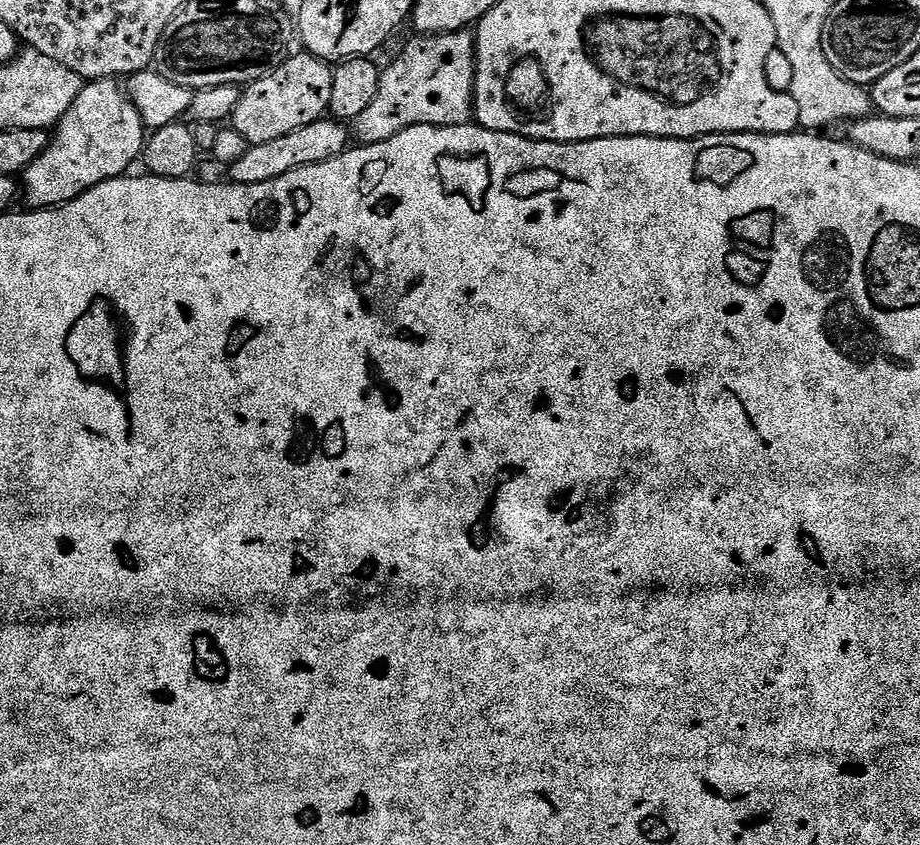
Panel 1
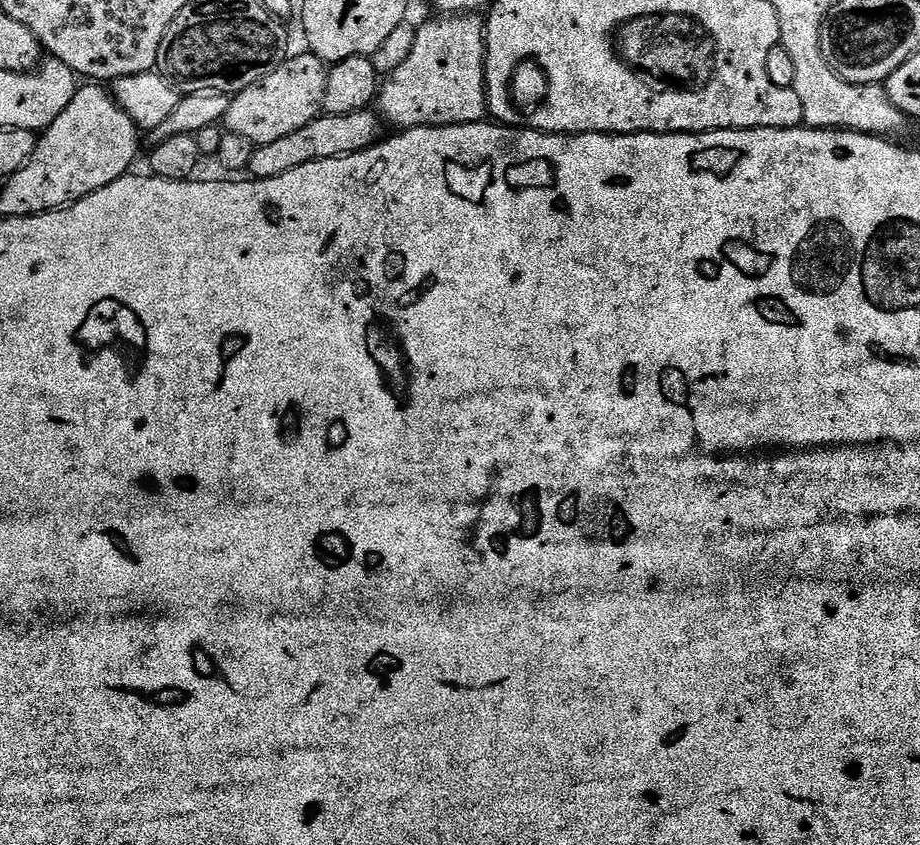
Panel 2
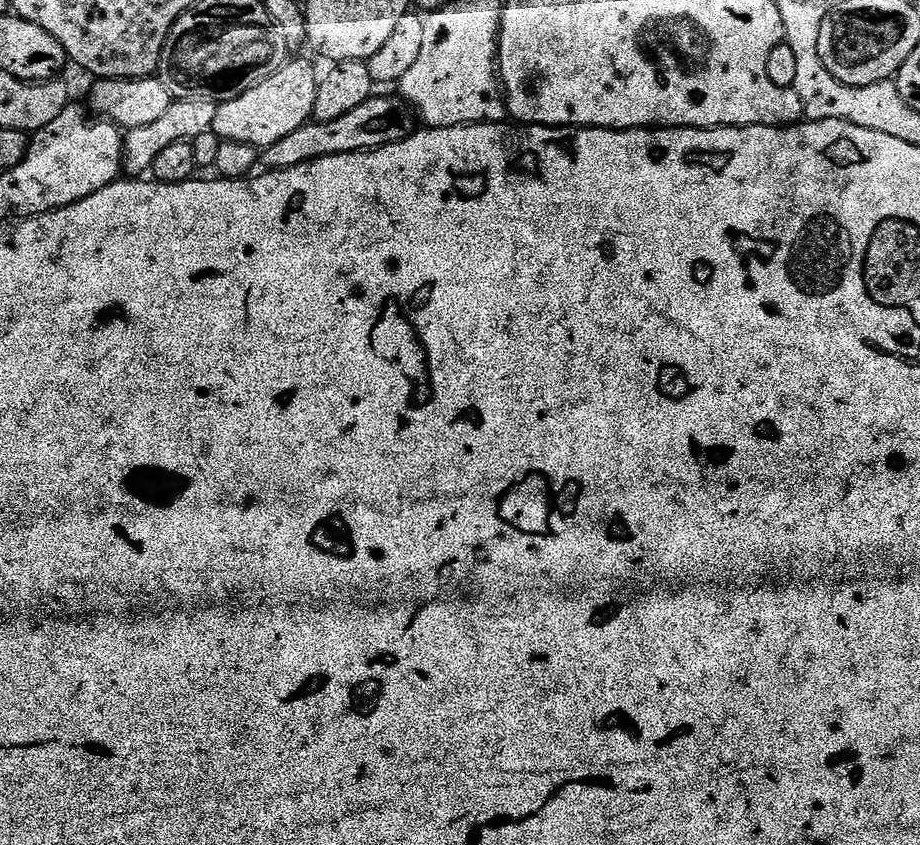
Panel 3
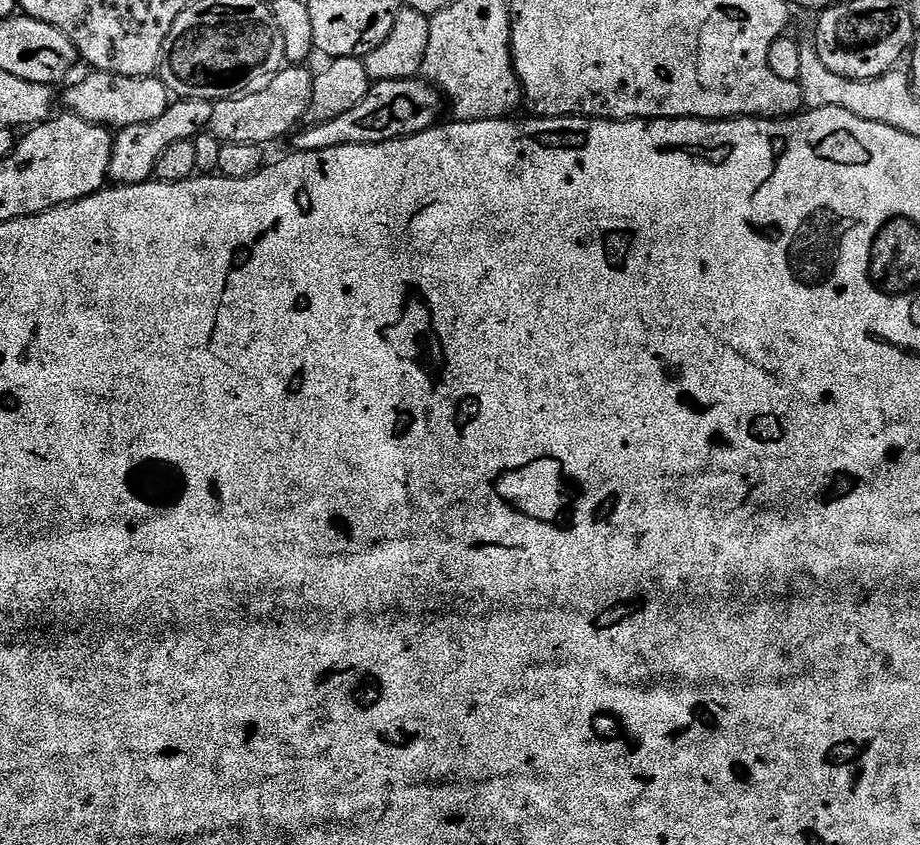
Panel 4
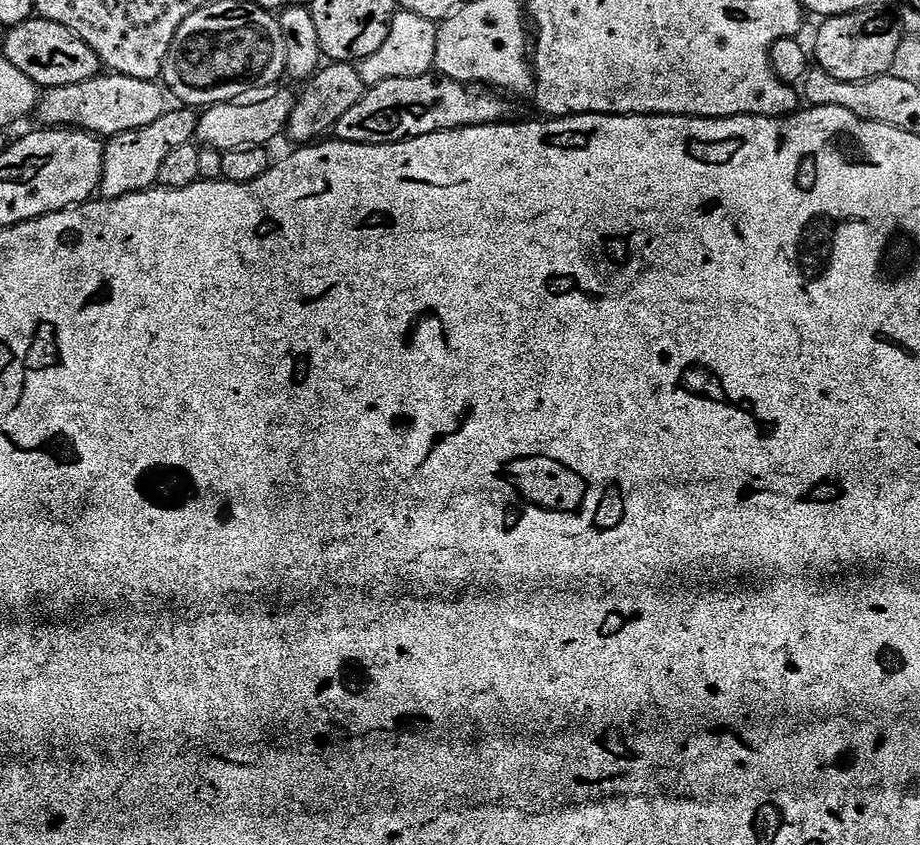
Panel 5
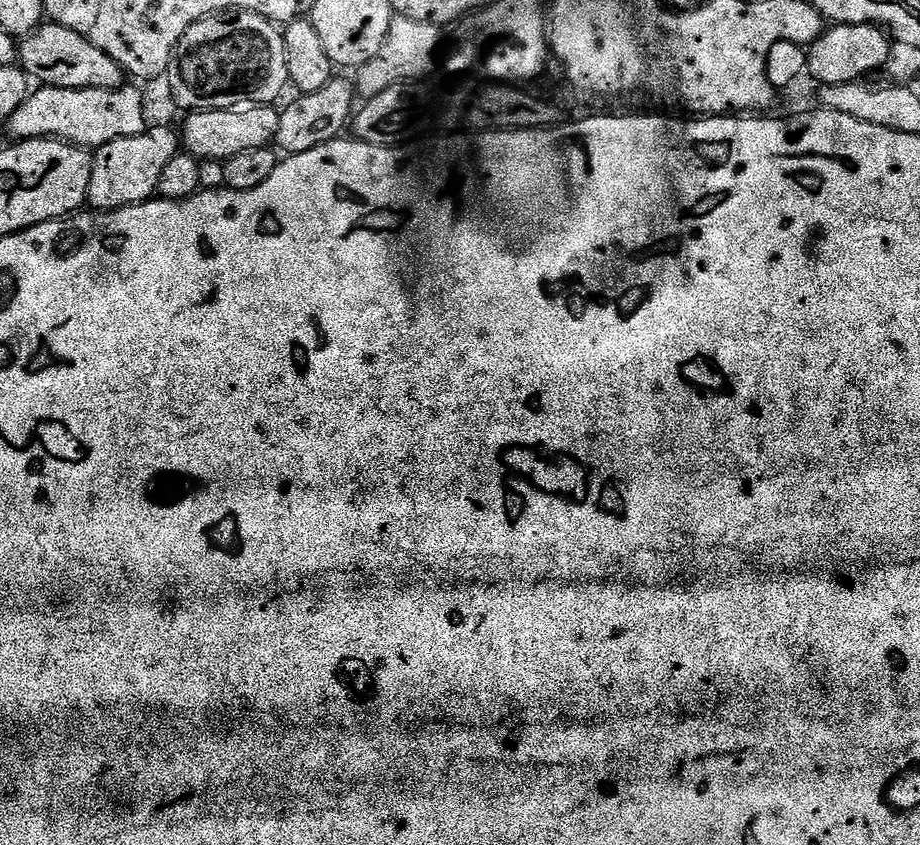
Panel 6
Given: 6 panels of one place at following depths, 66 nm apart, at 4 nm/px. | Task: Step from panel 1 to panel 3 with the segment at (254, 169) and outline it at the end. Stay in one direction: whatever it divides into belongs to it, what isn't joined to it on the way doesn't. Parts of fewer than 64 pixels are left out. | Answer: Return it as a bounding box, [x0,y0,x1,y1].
[262,94,413,170]

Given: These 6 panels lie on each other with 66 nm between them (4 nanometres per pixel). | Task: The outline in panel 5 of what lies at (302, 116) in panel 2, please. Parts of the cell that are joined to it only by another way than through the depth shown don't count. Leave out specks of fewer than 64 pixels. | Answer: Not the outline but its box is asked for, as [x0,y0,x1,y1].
[195,92,297,153]

